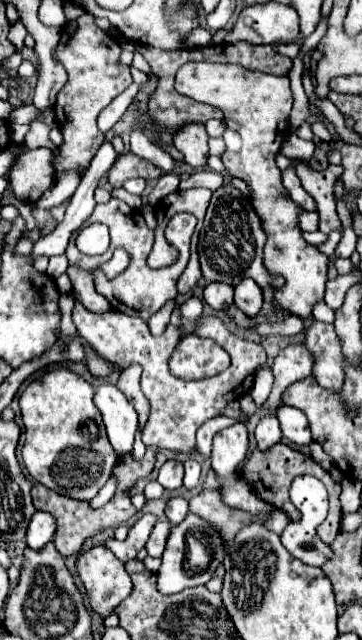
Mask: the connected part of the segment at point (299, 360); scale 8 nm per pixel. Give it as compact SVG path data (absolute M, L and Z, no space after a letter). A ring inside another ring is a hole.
M304 344L286 346L274 360L272 372L276 374L274 388L272 388L272 394L270 394L268 402L264 404L264 408L274 412L276 406L282 404L282 390L286 390L286 386L290 386L292 382L304 380L312 374L312 358L310 358L308 350L304 348Z

